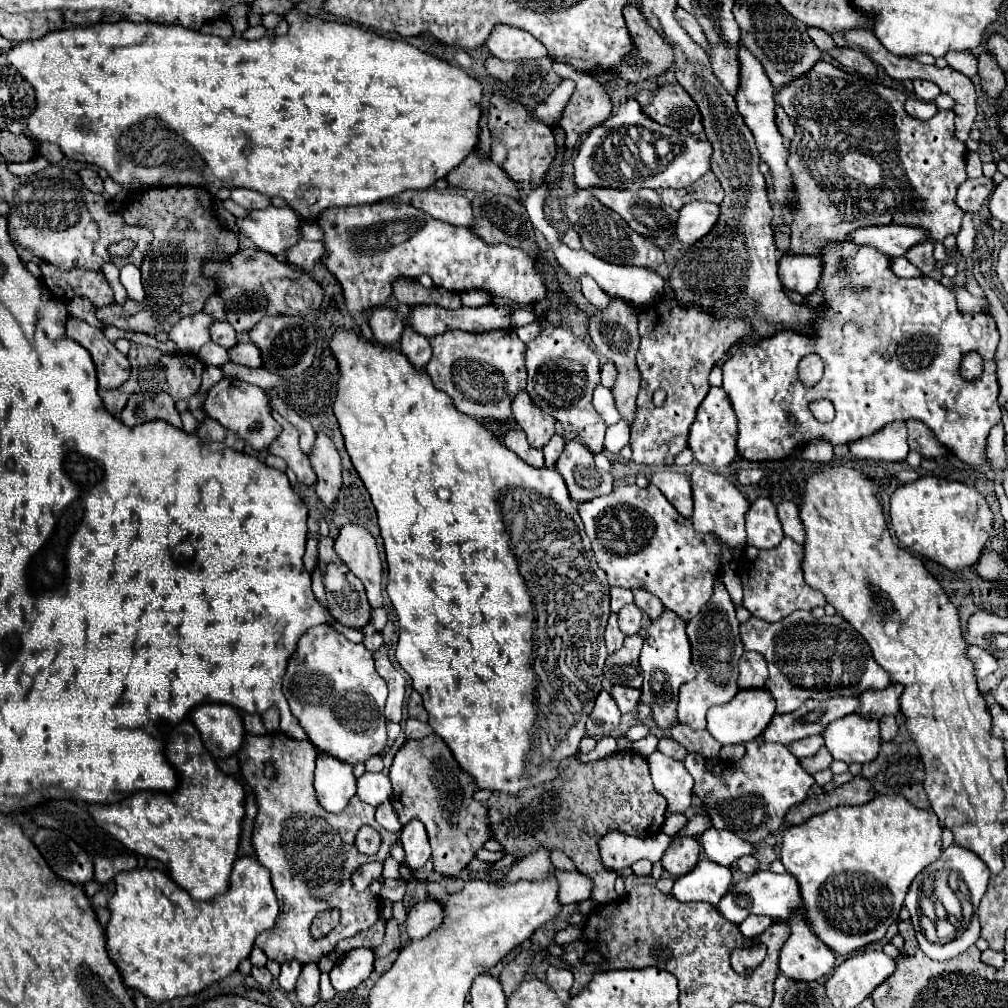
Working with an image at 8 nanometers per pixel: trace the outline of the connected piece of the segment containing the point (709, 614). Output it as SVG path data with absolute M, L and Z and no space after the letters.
M715 580L711 600L701 608L697 618L687 622L687 636L691 642L691 662L697 676L683 684L679 690L679 722L691 730L705 730L705 714L715 704L727 704L737 690L737 662L743 654L739 640L739 622L735 618L735 606L721 580Z

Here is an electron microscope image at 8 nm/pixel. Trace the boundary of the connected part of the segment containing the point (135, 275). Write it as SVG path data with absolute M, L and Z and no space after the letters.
M127 264L121 268L121 284L125 286L127 290L127 296L131 300L137 300L137 302L143 302L145 298L145 292L141 290L141 272L137 266L133 264Z

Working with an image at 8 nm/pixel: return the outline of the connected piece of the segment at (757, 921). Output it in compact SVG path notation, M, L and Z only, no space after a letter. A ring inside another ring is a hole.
M749 916L739 924L739 930L743 934L745 940L753 940L757 938L767 926L771 926L773 920L771 918L761 918L761 916Z

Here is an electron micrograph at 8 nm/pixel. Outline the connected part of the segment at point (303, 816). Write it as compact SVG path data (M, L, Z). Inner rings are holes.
M281 732L267 736L245 734L237 758L243 780L253 790L257 800L253 848L259 862L271 872L273 890L281 908L275 926L261 932L255 938L255 944L267 954L269 960L279 964L293 958L303 964L319 962L319 958L333 950L339 940L355 936L379 920L379 898L369 890L353 890L349 878L361 864L384 862L389 856L389 848L397 840L397 834L381 828L375 822L375 808L365 806L365 802L361 802L357 796L351 798L347 808L339 814L331 814L319 806L313 788L317 748L309 740L295 740ZM267 762L275 766L273 778L265 776ZM365 824L381 834L381 846L373 856L361 854L355 846L355 836ZM329 908L341 910L341 922L331 934L315 940L309 932L309 926L319 912Z

